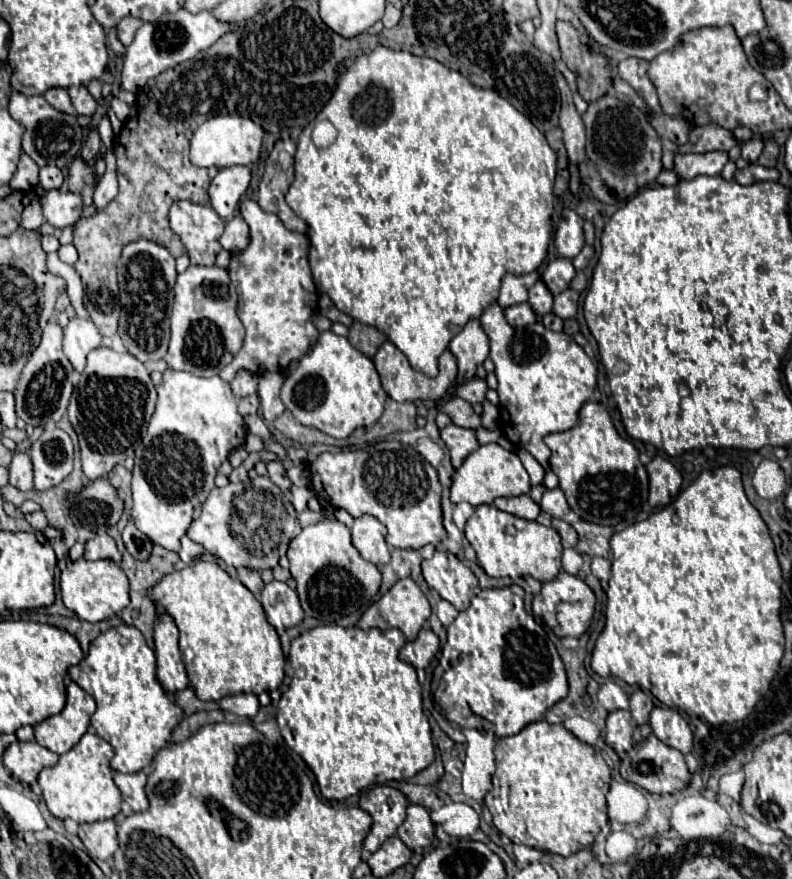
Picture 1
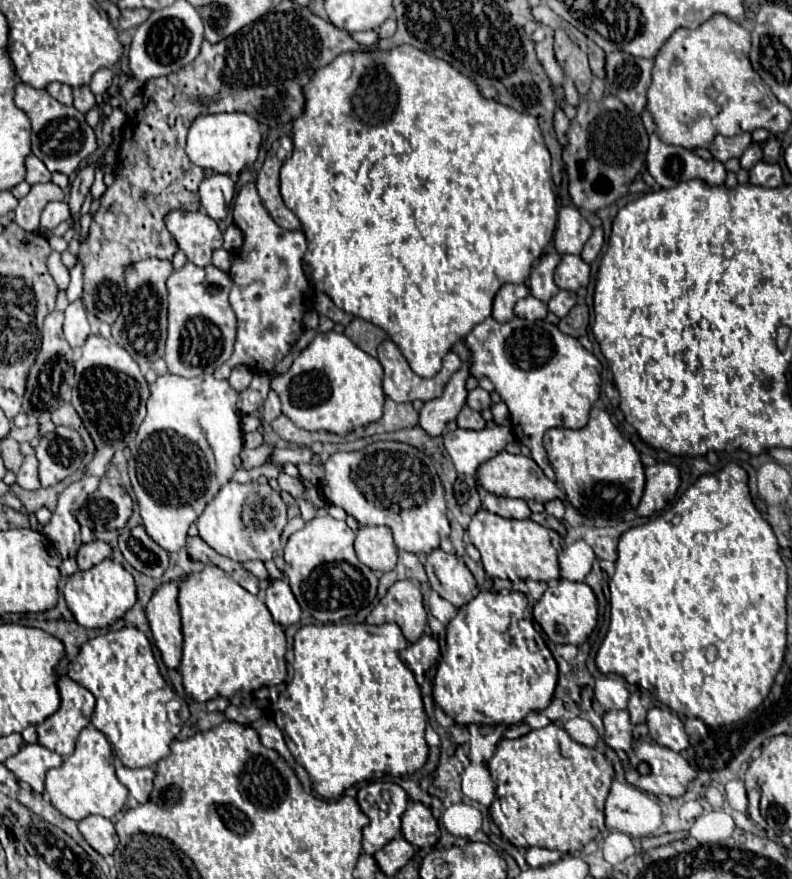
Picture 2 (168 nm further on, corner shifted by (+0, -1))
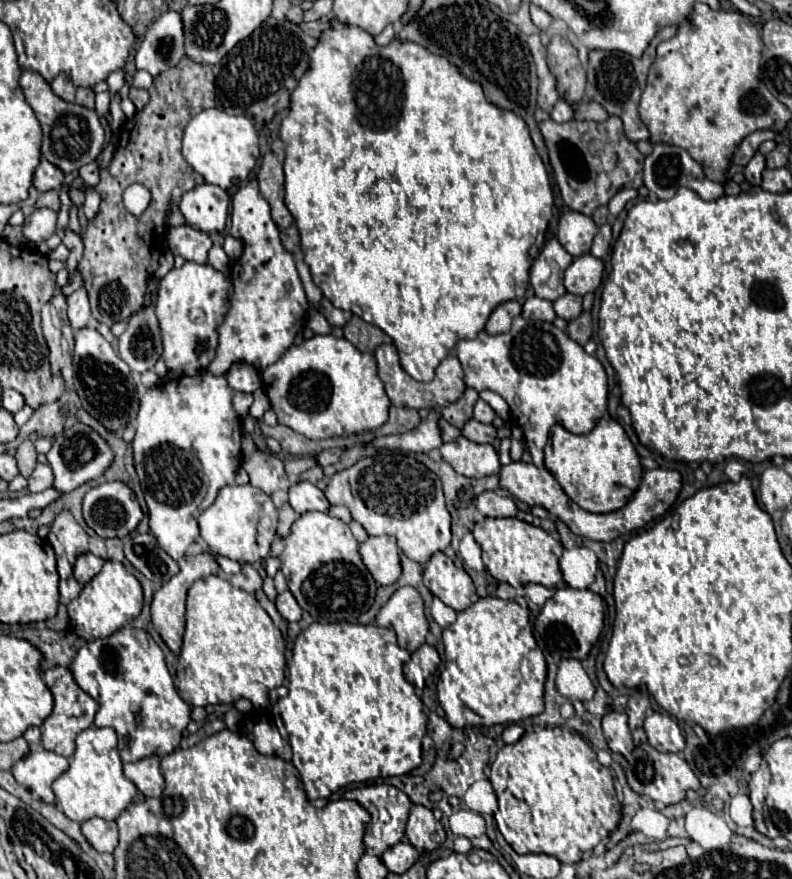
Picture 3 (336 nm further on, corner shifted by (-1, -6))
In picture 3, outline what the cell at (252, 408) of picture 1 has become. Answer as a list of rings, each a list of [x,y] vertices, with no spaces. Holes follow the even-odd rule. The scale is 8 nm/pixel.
[[[236,393],[234,395],[234,409],[238,411],[240,417],[246,417],[248,415],[252,401],[254,401],[252,395],[246,395],[246,393]]]

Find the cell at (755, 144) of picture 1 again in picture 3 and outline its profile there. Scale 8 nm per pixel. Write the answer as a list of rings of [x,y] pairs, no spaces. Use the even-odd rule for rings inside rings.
[[[756,153],[750,163],[744,167],[744,177],[752,183],[752,185],[760,185],[760,179],[762,179],[762,171],[764,171],[764,155],[762,153]]]

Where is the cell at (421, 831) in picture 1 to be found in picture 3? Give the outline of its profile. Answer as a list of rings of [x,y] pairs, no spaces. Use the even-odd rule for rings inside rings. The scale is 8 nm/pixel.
[[[412,805],[406,837],[418,851],[434,851],[444,843],[446,833],[440,821],[434,819],[430,809],[426,809],[424,805]]]

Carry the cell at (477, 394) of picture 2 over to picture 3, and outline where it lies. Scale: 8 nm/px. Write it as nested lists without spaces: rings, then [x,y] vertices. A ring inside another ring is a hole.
[[[478,399],[478,401],[476,401],[476,405],[474,405],[474,419],[476,419],[476,421],[480,421],[480,423],[492,423],[492,419],[494,419],[494,417],[496,417],[494,409],[492,409],[486,401]]]

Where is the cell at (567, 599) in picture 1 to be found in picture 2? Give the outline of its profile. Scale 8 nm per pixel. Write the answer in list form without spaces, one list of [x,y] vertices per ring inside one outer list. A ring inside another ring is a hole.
[[[565,578],[549,582],[549,588],[545,590],[545,594],[535,604],[533,610],[533,618],[539,622],[538,632],[543,628],[543,632],[553,644],[573,644],[573,646],[581,646],[589,638],[589,634],[597,624],[597,616],[599,616],[599,606],[593,590],[585,582],[571,582]]]

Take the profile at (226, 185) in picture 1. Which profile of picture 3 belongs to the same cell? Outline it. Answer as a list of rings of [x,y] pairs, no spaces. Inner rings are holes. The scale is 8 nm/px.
[[[204,183],[194,191],[188,191],[180,201],[180,211],[188,225],[198,227],[206,233],[224,231],[228,217],[230,197],[218,185]]]

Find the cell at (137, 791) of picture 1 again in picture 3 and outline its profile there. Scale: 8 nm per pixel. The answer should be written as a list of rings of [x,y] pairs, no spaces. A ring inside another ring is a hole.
[[[156,755],[150,759],[140,759],[138,763],[126,763],[124,775],[144,797],[160,797],[164,777],[160,773],[160,759]]]

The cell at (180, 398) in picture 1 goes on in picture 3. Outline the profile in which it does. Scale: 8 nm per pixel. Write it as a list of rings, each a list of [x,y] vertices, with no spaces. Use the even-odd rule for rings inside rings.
[[[204,371],[196,377],[184,375],[178,381],[166,381],[162,387],[146,389],[142,395],[136,419],[136,435],[132,441],[134,465],[148,505],[150,533],[176,561],[198,539],[198,515],[214,503],[222,487],[234,485],[234,475],[240,465],[242,421],[234,411],[232,393],[234,391],[230,391],[226,377],[214,377],[210,371]]]

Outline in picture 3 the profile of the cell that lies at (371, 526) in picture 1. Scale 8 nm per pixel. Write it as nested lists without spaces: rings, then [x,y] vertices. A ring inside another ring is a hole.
[[[392,535],[368,537],[360,543],[360,555],[378,585],[392,585],[402,573],[396,539]]]

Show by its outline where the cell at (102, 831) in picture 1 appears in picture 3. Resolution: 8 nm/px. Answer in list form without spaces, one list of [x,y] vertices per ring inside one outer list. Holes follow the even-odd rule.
[[[100,817],[88,819],[82,823],[82,833],[98,853],[112,853],[118,845],[118,831],[114,821],[104,821]]]

